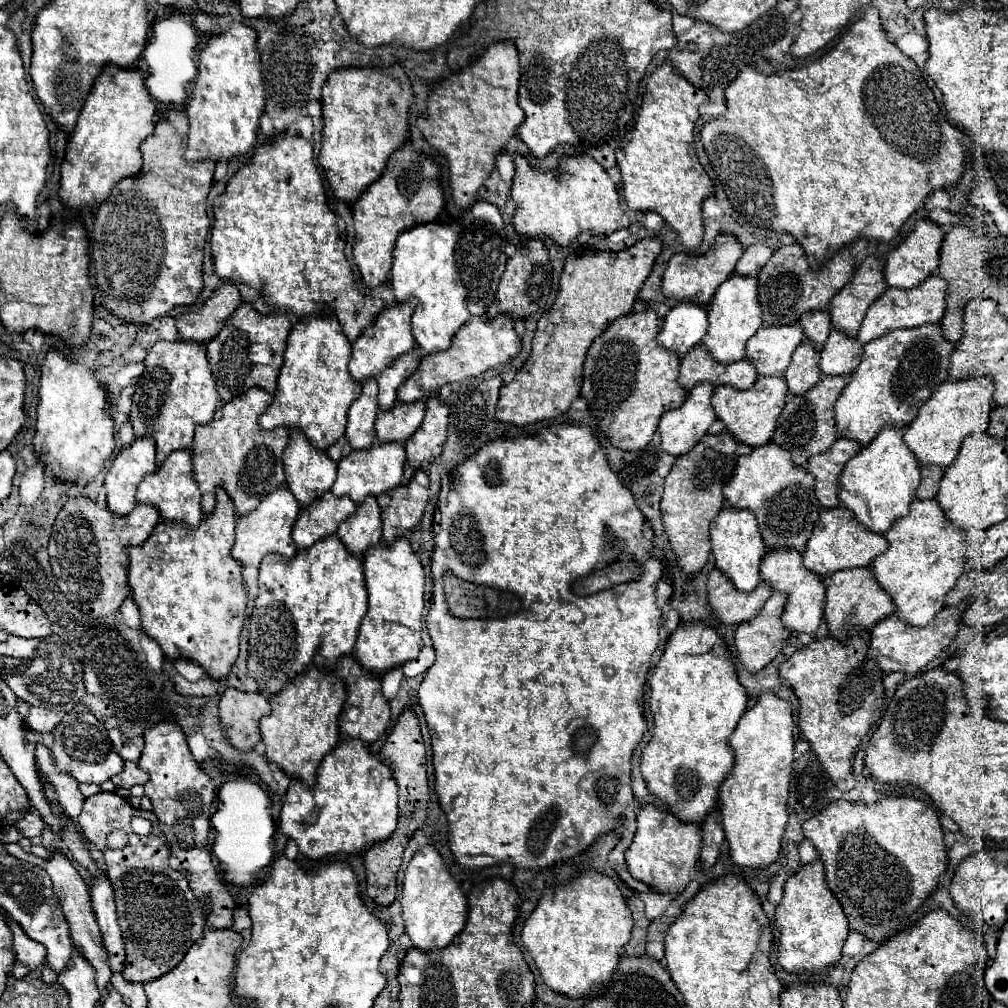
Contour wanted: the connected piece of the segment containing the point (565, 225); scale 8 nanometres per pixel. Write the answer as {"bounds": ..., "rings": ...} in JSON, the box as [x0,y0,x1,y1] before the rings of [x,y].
{"bounds":[511,154,631,246],"rings":[[[519,154],[513,158],[513,162],[515,162],[515,178],[513,178],[513,186],[511,186],[511,196],[517,202],[513,226],[521,236],[527,236],[527,238],[547,236],[559,246],[569,246],[583,232],[589,232],[591,236],[607,236],[615,230],[629,228],[631,222],[619,206],[617,186],[611,182],[609,174],[593,158],[589,158],[589,156],[569,156],[553,172],[545,172],[545,170],[537,170],[537,168],[529,166],[527,160]]]}

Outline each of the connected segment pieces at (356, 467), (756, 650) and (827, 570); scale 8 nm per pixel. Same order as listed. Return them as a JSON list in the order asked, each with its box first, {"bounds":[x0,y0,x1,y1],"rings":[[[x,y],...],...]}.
[{"bounds":[331,444,405,504],"rings":[[[379,444],[371,446],[367,452],[351,452],[347,460],[339,462],[337,480],[331,488],[335,496],[349,496],[355,504],[361,504],[367,496],[381,496],[395,490],[401,484],[405,466],[405,448],[401,444]]]},{"bounds":[735,592,785,672],"rings":[[[773,592],[755,618],[737,626],[735,652],[747,672],[759,672],[781,652],[785,644],[785,626],[781,624],[783,606],[785,596]]]},{"bounds":[803,508,887,578],"rings":[[[847,508],[821,510],[819,524],[815,524],[815,530],[803,552],[803,564],[809,572],[825,578],[839,570],[867,568],[883,550],[887,550],[887,540],[883,536],[871,536],[871,532],[863,532],[863,528],[851,520],[851,512],[847,512]]]}]

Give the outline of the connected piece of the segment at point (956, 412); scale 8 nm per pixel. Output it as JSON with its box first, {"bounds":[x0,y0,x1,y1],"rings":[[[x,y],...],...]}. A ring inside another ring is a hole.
{"bounds":[903,376,995,470],"rings":[[[989,376],[969,378],[963,382],[943,382],[903,432],[903,440],[915,454],[917,462],[923,466],[941,466],[943,470],[949,468],[957,458],[963,440],[975,432],[987,430],[993,392],[995,388]]]}

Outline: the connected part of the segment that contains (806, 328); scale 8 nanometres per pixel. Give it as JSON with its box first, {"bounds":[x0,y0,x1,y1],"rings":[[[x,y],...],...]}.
{"bounds":[799,312,831,352],"rings":[[[807,312],[799,320],[807,340],[813,342],[813,348],[819,352],[831,332],[831,318],[829,312]]]}

